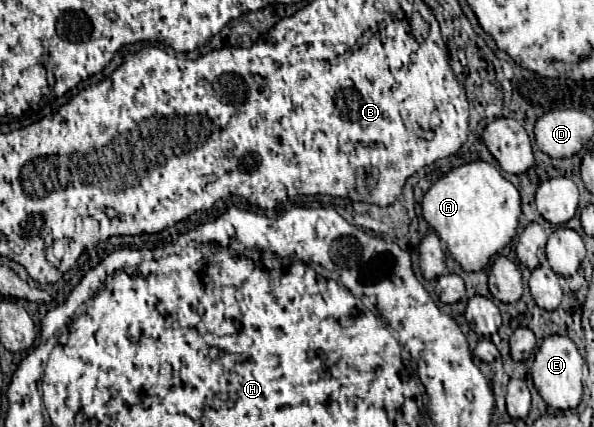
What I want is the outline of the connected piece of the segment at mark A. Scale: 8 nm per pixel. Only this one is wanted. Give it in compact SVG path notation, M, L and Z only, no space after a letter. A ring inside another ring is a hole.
M471 161L437 179L423 197L423 219L447 245L449 255L465 271L481 271L517 235L521 197L517 187L507 181L487 161Z

